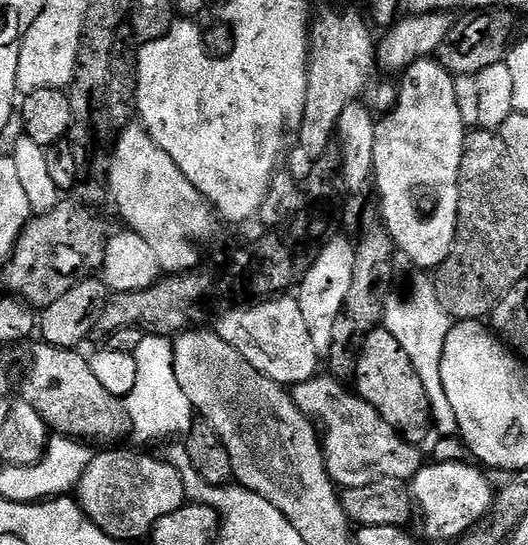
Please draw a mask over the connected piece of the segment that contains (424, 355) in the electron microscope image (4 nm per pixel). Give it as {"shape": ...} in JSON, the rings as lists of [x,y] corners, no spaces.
{"shape":[[[428,276],[418,277],[410,293],[409,301],[390,297],[384,305],[382,325],[394,334],[398,343],[406,351],[410,363],[418,373],[425,386],[427,399],[430,401],[431,415],[435,434],[442,437],[457,436],[457,418],[450,401],[446,396],[445,385],[442,384],[442,354],[445,352],[446,339],[450,335],[453,318],[442,308],[438,301],[435,282]]]}

